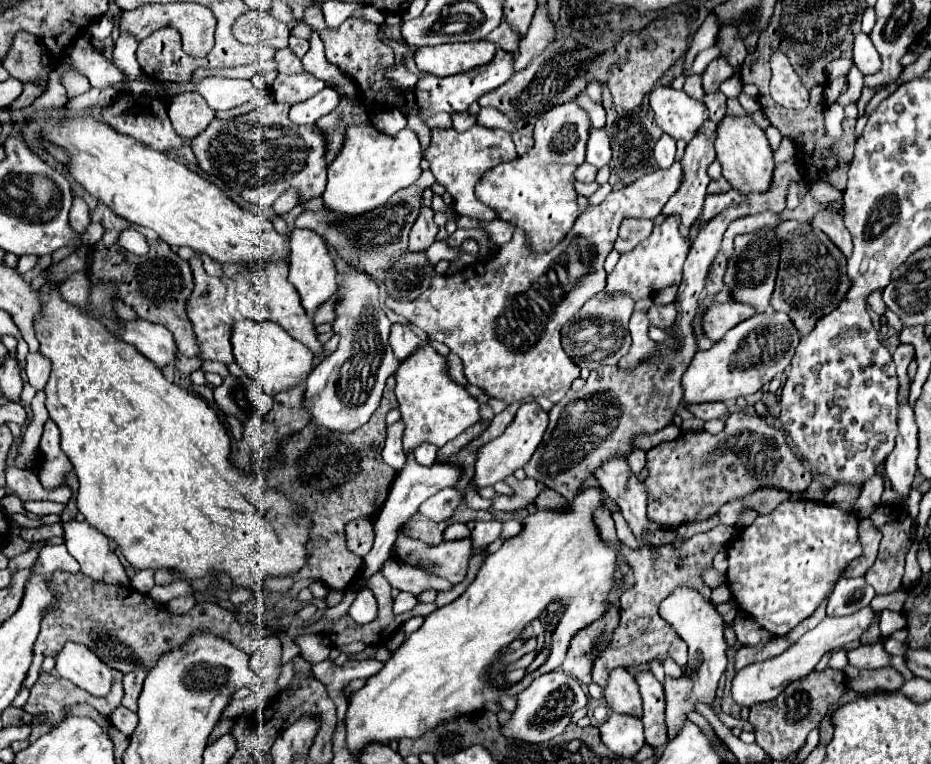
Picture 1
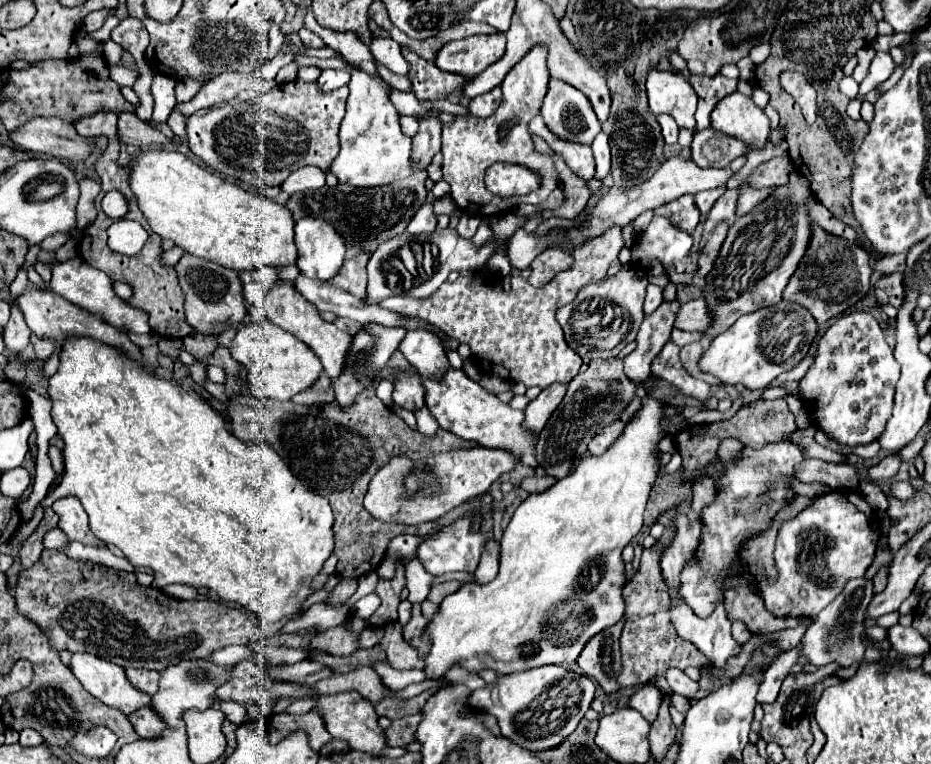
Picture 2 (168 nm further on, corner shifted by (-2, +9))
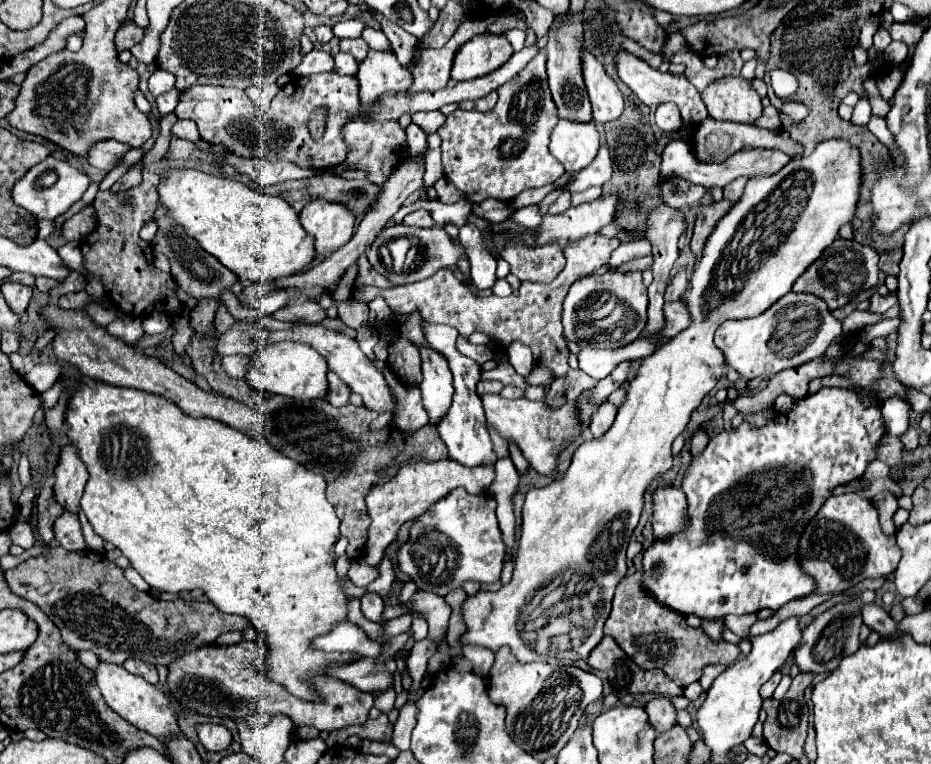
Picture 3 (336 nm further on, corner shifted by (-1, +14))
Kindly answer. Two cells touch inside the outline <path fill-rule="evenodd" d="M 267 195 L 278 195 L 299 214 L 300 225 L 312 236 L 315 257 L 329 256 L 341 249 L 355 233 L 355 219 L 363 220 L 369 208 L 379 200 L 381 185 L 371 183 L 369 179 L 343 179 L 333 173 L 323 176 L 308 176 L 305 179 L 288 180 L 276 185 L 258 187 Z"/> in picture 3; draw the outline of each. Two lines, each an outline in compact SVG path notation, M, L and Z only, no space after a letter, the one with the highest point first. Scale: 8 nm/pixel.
M333 173L323 176L308 176L305 179L288 180L276 185L261 186L258 187L258 189L264 194L282 197L298 214L301 213L302 208L304 208L308 202L325 200L347 208L349 212L353 212L353 216L355 216L355 219L358 219L358 221L360 221L360 219L363 220L363 217L367 216L369 208L379 200L380 192L383 192L381 185L375 185L367 178L349 180L346 178L343 179L343 177Z
M308 202L299 214L300 225L312 236L315 257L329 256L341 249L355 233L355 216L340 204Z

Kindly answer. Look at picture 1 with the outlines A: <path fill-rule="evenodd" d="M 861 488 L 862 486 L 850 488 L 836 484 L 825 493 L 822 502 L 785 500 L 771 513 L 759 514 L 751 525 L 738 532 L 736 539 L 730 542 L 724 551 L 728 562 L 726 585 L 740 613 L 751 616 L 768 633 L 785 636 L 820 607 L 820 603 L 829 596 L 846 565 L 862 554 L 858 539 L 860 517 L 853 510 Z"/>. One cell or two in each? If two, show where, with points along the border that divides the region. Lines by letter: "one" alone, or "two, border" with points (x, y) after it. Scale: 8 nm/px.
A: two, border (822, 502), (844, 510), (852, 510)

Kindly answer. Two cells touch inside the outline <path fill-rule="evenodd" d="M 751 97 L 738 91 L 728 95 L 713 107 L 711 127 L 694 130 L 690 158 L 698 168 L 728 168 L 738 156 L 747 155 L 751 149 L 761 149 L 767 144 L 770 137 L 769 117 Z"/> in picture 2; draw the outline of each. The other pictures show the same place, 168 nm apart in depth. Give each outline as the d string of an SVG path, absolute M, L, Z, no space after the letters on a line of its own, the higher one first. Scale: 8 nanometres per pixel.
M735 91L733 94L728 95L728 97L720 100L711 112L711 127L718 132L722 132L722 134L728 134L745 141L750 145L751 149L756 150L761 149L768 142L770 137L770 121L769 117L765 115L764 109L756 106L751 97Z
M713 127L694 130L691 157L698 168L728 168L738 156L747 155L750 145Z

